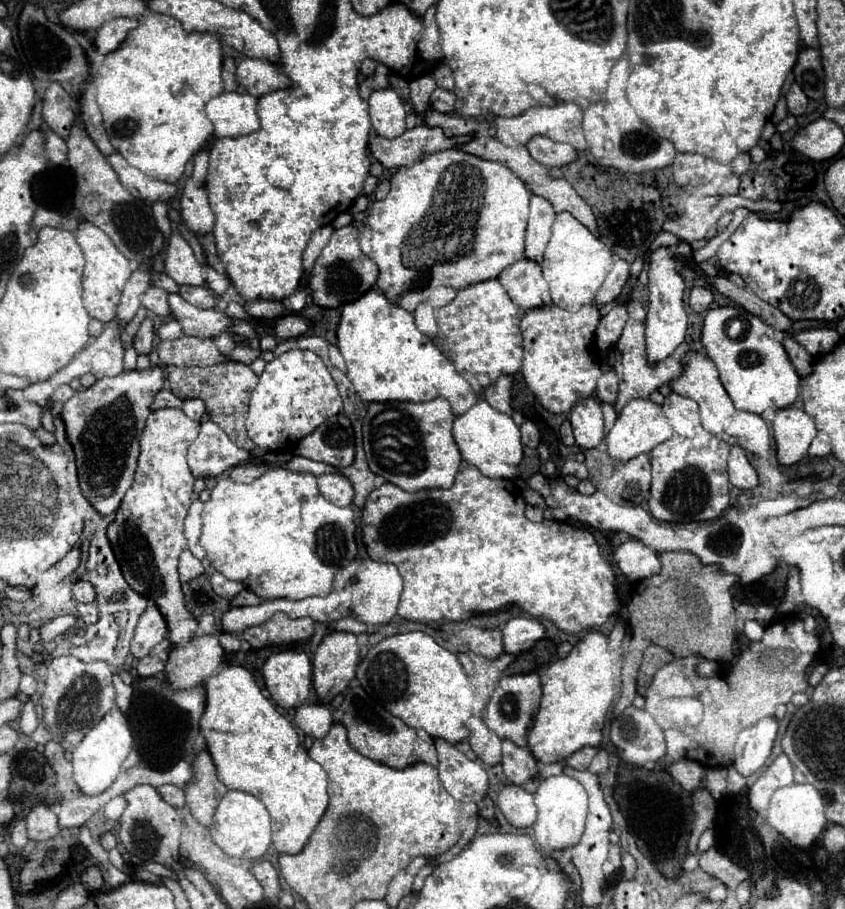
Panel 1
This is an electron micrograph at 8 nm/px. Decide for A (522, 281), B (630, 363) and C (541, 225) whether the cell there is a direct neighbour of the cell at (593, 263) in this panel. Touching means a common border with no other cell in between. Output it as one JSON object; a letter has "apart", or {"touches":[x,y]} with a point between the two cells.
{"A":{"touches":[546,281]},"B":"apart","C":{"touches":[548,238]}}

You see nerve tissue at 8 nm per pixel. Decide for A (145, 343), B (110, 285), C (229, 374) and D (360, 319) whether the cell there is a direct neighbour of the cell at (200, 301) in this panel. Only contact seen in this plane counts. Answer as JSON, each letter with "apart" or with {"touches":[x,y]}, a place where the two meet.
{"A":"apart","B":"apart","C":"apart","D":"apart"}

